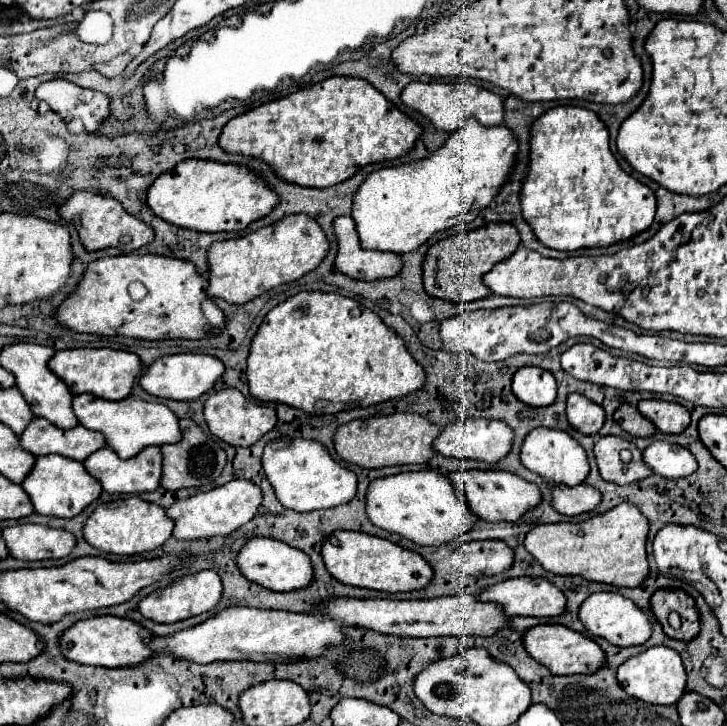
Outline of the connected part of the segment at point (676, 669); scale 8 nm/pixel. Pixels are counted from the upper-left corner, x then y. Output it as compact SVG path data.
M650 647L648 651L622 663L616 673L622 689L628 695L652 705L676 705L686 693L686 669L680 655L670 647Z

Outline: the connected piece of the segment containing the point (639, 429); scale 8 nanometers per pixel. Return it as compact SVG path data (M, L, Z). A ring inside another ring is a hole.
M622 403L616 413L614 413L614 419L616 423L628 431L630 435L636 435L636 437L652 437L656 433L656 427L650 419L646 419L636 405L628 405L628 403Z

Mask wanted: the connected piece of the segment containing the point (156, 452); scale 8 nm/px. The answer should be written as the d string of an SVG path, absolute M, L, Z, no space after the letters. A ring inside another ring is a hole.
M104 447L86 459L84 467L96 477L106 493L146 493L160 487L162 479L162 451L160 447L146 447L132 459L120 459L112 449Z

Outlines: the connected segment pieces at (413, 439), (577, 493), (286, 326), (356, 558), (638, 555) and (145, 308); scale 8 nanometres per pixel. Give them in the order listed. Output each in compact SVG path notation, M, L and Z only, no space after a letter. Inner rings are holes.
M396 413L386 417L380 415L370 419L356 419L338 427L334 435L334 445L344 461L356 463L366 469L380 469L380 467L394 467L394 465L426 463L436 455L432 443L438 435L440 435L440 427L430 423L426 417L416 413Z
M556 485L552 491L554 497L554 509L562 515L582 515L600 503L602 495L598 489L592 489L590 485L578 485L578 487L566 487L566 485Z
M302 291L276 305L262 321L248 357L250 393L266 403L286 403L312 415L340 413L354 407L370 407L420 391L426 383L424 369L408 353L394 329L374 311L352 297L324 291Z
M356 531L332 533L324 541L322 557L332 577L344 585L354 585L384 593L406 593L422 589L432 581L432 569L422 555L404 549L388 539L380 539L366 533L356 533Z
M622 503L608 513L596 515L584 523L536 525L524 541L524 547L550 573L580 575L588 581L610 583L618 587L638 587L650 573L646 559L646 539L650 523L636 505Z
M124 255L124 257L104 257L90 263L84 279L80 281L74 295L70 295L60 309L56 311L56 319L78 333L98 333L98 335L124 335L138 339L204 339L226 323L222 309L206 295L208 279L196 271L192 261L164 257L164 255ZM140 281L148 293L144 299L134 301L128 293L132 283Z

